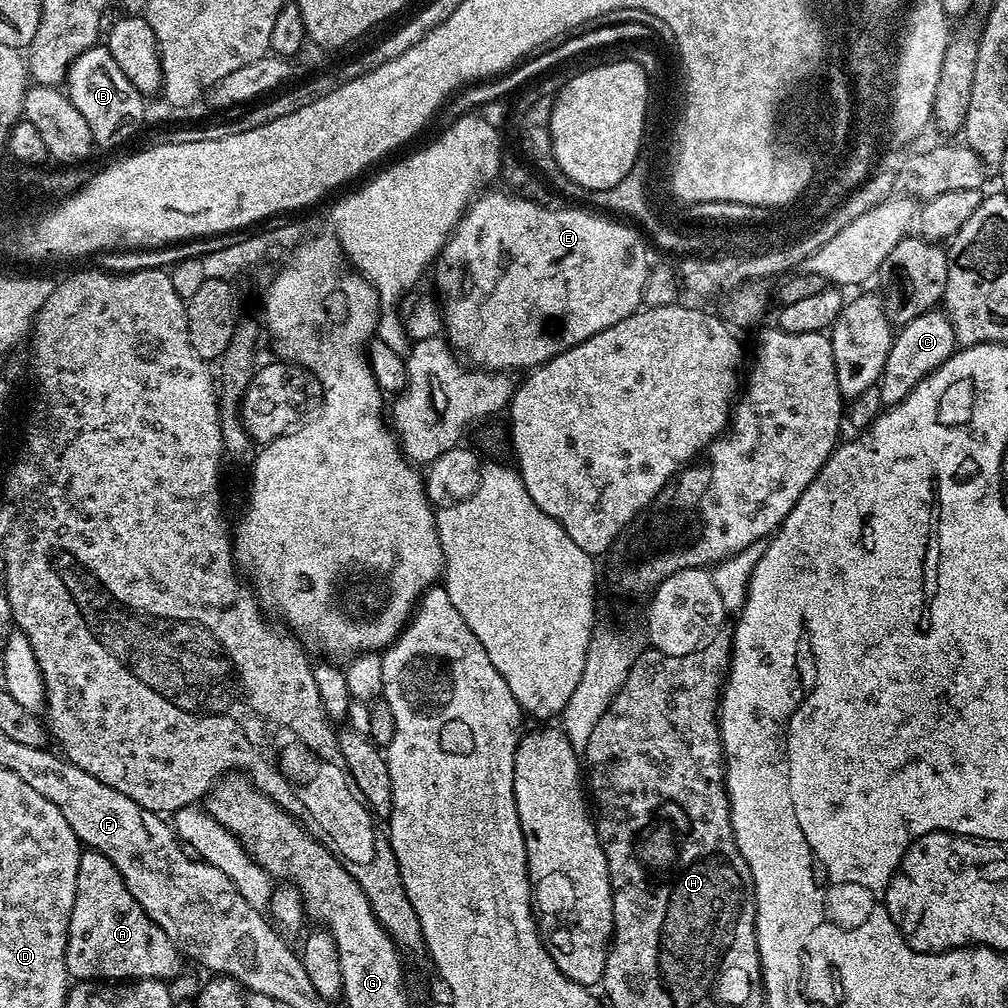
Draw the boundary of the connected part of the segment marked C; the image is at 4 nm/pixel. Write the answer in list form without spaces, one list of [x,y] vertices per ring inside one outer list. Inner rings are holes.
[[[933,310],[914,318],[893,335],[890,354],[878,381],[880,403],[884,406],[899,404],[910,390],[918,386],[938,366],[942,366],[957,351],[956,335],[943,311]]]

